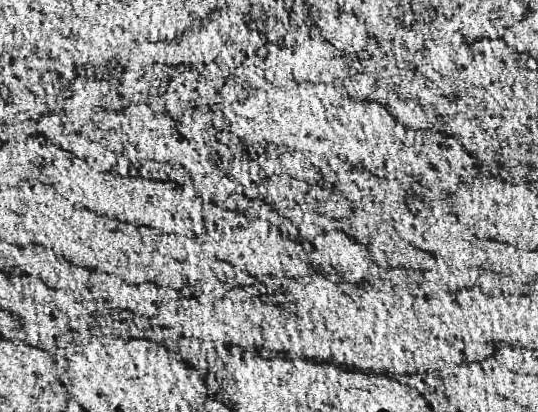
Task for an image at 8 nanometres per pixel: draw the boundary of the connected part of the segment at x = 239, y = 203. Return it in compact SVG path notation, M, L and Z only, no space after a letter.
M230 193L230 197L226 197L226 201L222 201L222 207L226 209L250 209L252 201L248 197L244 197L242 193Z

